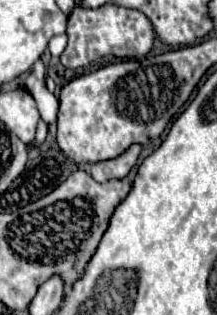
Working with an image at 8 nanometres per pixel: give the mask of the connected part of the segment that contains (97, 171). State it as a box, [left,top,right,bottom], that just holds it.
[92,144,140,182]

